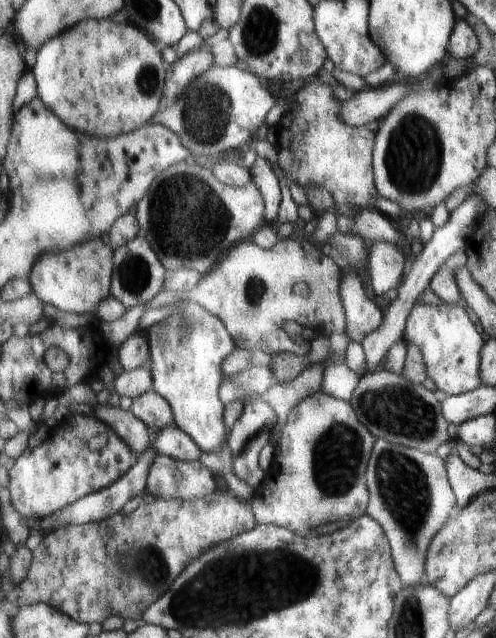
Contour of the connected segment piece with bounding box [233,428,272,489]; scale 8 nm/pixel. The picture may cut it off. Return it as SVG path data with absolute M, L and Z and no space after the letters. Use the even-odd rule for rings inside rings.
M272 428L264 429L246 446L246 450L238 456L233 457L233 471L235 475L244 480L253 489L258 488L265 477L265 472L259 465L259 452L263 446L266 446L270 441Z

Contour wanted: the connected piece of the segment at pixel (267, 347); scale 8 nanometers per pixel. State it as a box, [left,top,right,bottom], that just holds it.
[184,236,345,356]

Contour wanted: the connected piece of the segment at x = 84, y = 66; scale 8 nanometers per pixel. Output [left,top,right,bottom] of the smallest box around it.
[32,20,167,136]

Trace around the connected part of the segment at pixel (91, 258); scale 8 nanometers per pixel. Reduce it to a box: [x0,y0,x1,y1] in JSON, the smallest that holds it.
[31,239,112,313]

